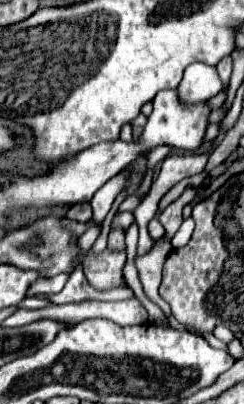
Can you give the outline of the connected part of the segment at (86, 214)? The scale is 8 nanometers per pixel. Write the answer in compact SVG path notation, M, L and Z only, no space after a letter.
M88 202L86 204L74 204L74 206L70 206L66 216L70 220L76 220L76 222L88 222L92 218L92 208Z

